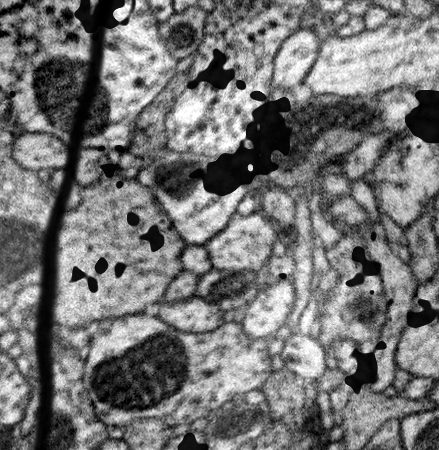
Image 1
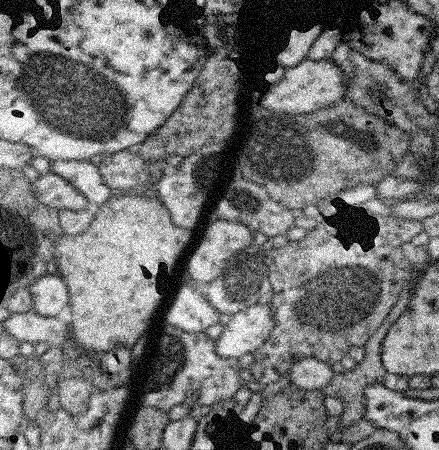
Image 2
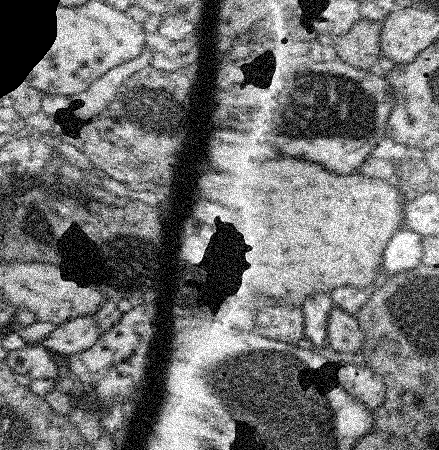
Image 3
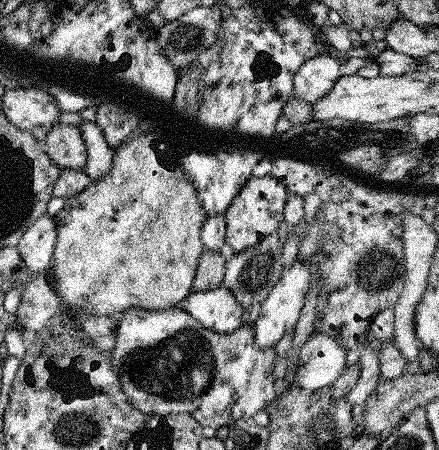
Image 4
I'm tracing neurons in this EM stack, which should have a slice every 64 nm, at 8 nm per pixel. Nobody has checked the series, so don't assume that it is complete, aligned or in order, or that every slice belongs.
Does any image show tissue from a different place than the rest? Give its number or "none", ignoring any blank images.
none

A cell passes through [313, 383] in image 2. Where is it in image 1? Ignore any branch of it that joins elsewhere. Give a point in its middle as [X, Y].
[305, 357]

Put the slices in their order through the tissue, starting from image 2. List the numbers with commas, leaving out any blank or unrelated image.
2, 3, 4, 1

